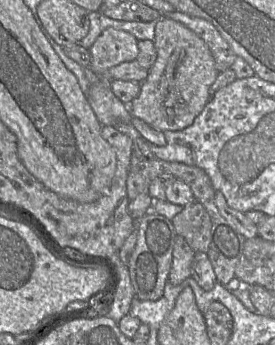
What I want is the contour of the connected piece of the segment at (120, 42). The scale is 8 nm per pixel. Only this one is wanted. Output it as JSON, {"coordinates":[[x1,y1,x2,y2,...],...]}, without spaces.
{"coordinates":[[107,27,89,49,91,70,107,79,110,85,112,79,108,76,108,70,120,63,136,60,139,53,138,41,130,32]]}

